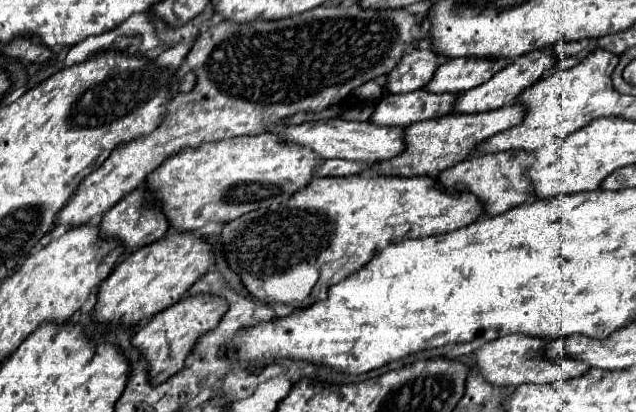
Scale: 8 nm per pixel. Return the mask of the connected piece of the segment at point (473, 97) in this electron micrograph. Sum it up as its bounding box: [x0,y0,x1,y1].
[453,51,557,113]

